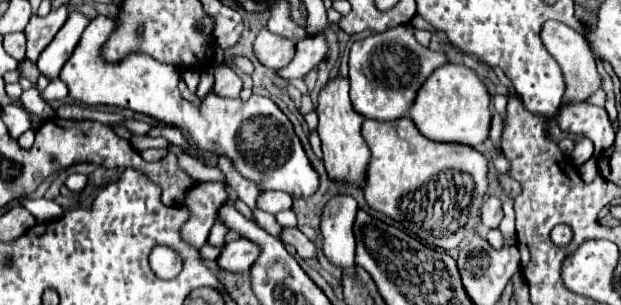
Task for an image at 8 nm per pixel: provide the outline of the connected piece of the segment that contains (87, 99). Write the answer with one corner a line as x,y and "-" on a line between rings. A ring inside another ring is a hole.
97,16
87,26
77,50
61,70
61,80
67,82
69,94
89,106
107,104
121,106
161,120
163,124
187,130
201,150
213,150
233,160
235,168
259,188
283,190
291,196
311,196
319,188
317,172
311,168
307,154
293,132
291,122
279,106
263,96
251,96
247,102
239,98
221,98
209,94
201,108
183,100
177,90
177,68
153,60
141,52
119,60
117,64
103,58
103,44
115,30
115,20

